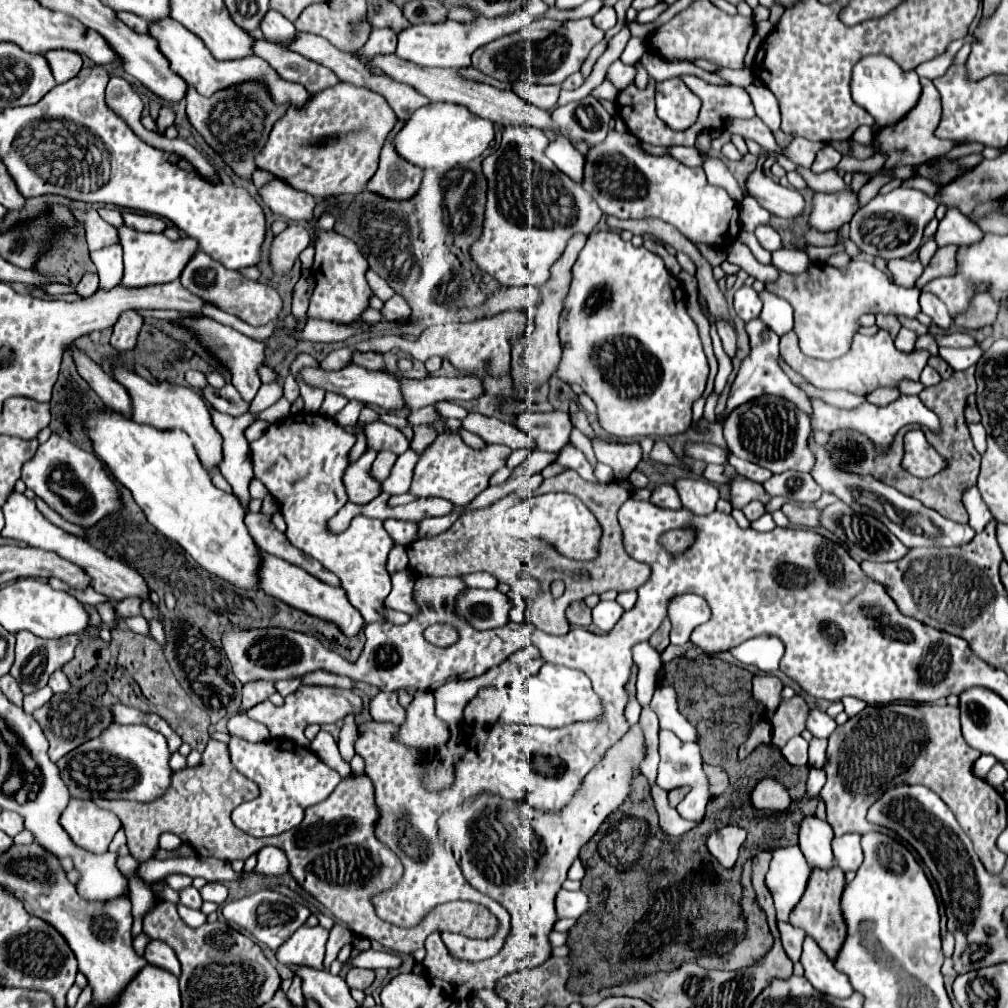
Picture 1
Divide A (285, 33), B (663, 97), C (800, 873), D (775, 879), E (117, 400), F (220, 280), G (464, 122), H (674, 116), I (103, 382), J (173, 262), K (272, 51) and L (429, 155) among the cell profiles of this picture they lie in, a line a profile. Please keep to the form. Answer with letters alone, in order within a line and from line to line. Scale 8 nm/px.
A
B H
C D
E I
F
G L
J
K

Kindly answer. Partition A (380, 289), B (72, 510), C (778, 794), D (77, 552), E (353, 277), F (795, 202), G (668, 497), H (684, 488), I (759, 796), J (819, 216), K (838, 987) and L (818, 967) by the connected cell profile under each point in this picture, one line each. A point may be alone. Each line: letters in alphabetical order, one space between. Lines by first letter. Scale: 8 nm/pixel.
A
B
C I
D
E
F
G
H
J
K L

